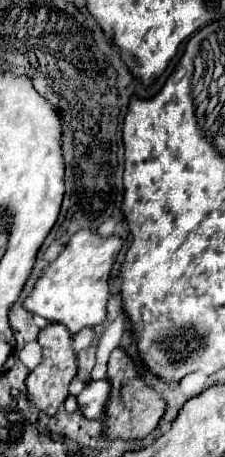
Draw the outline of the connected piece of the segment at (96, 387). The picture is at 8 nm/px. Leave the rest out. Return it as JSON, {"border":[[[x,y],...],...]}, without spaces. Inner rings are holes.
{"border":[[[92,380],[86,388],[76,396],[80,412],[90,420],[102,420],[104,404],[110,396],[110,382],[108,380]]]}

